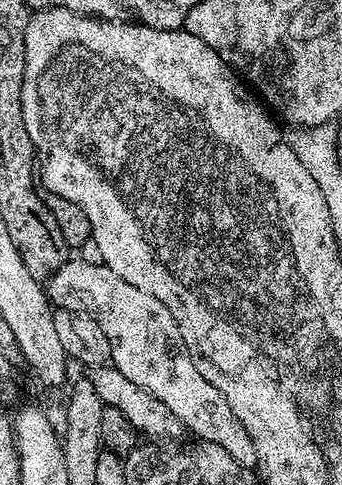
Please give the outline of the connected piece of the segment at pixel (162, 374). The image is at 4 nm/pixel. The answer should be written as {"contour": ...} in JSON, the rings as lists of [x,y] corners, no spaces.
{"contour":[[[69,259],[52,277],[46,281],[46,291],[53,309],[65,308],[68,314],[89,312],[100,335],[108,339],[111,367],[117,368],[134,386],[142,386],[162,406],[170,409],[170,414],[178,418],[189,433],[196,435],[197,441],[205,440],[220,446],[230,458],[244,467],[255,469],[256,451],[250,434],[238,422],[230,410],[226,398],[198,374],[198,366],[182,342],[182,334],[166,306],[150,294],[142,294],[138,286],[122,282],[103,263],[91,264],[88,260]]]}

